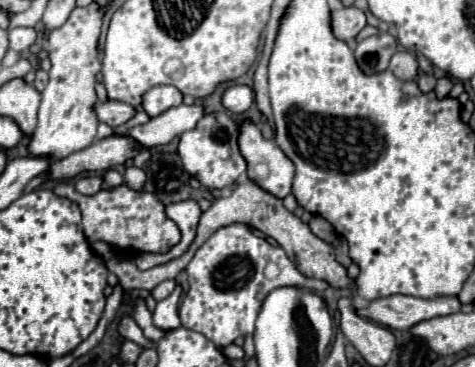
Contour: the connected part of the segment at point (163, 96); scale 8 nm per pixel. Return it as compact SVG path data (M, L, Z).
M173 85L153 87L143 97L143 109L147 111L149 117L157 117L157 115L165 113L167 109L177 107L181 103L183 103L183 93Z

